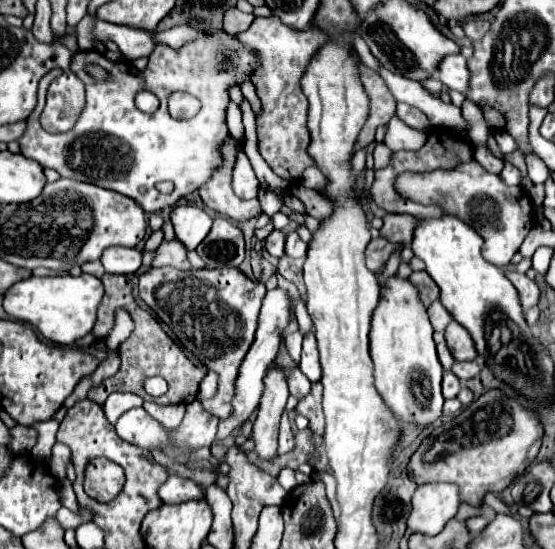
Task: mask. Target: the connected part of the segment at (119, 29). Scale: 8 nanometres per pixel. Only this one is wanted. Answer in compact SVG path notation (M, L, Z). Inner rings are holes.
M96 20L94 36L98 40L112 40L112 42L116 42L120 52L128 60L150 56L154 46L156 46L154 34L148 32L148 30L140 30L140 28L132 28L132 26L118 26L118 24L102 22L102 20Z

